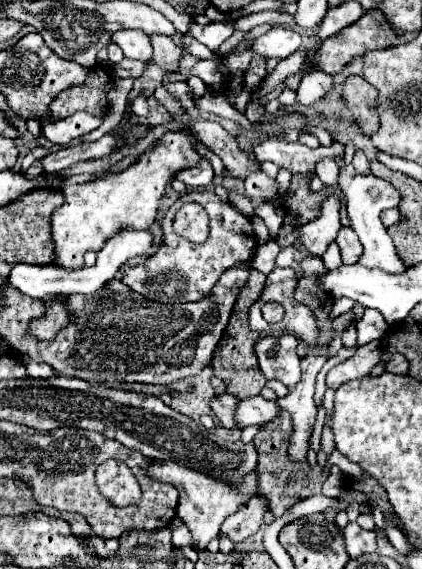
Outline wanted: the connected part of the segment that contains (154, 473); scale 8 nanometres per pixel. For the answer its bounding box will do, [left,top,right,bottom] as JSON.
[147,460,257,548]

